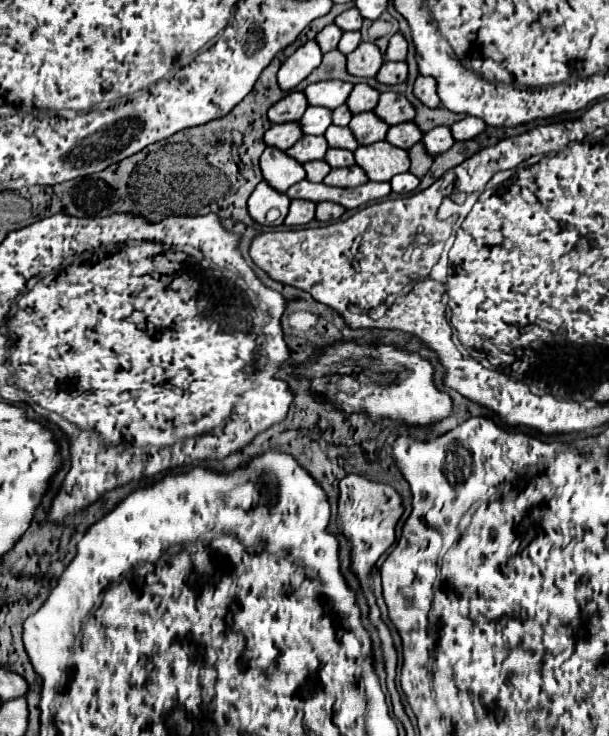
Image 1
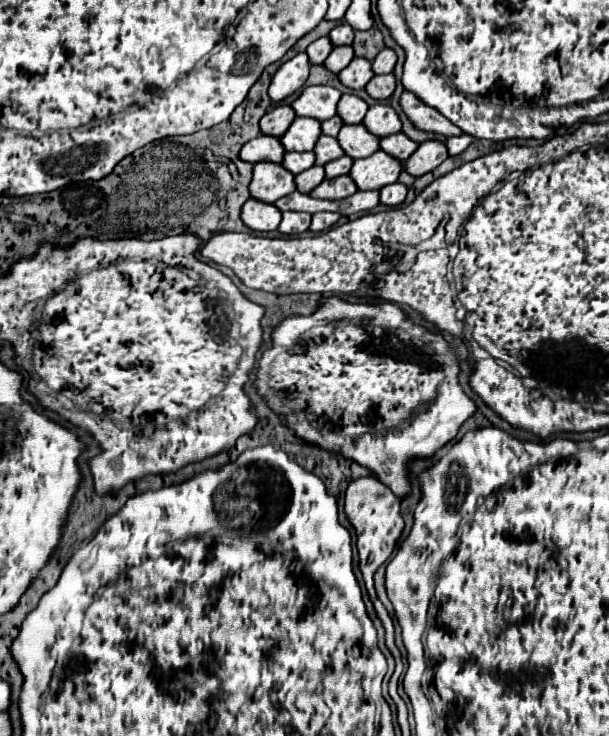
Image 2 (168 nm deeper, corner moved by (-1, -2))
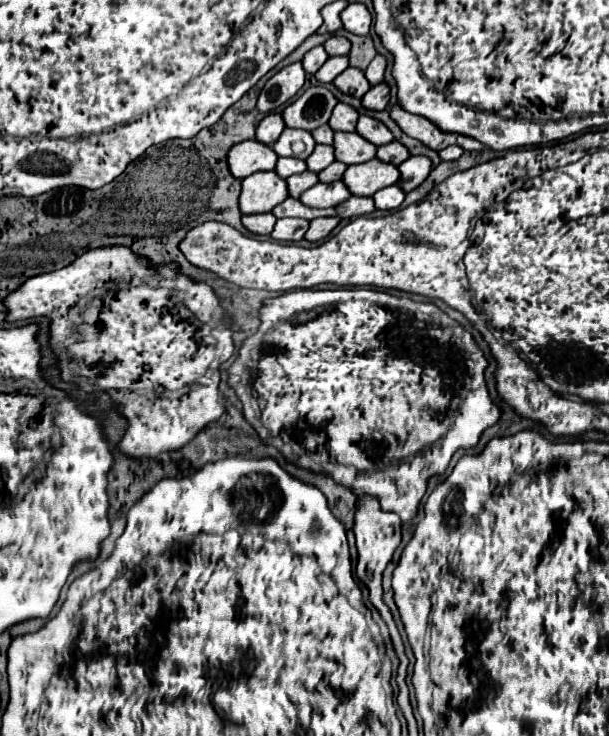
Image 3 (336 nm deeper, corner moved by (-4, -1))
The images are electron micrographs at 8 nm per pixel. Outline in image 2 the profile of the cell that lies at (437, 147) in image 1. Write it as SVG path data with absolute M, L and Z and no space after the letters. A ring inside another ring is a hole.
M428 140L428 142L420 144L416 148L416 152L404 162L404 170L408 174L412 174L414 178L418 178L418 176L424 176L426 172L434 170L436 166L440 166L446 158L448 158L446 146L442 142Z

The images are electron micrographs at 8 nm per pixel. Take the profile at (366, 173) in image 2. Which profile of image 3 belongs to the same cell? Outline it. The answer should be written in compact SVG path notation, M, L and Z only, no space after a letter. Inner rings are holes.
M377 157L359 165L351 165L343 175L343 181L349 191L359 197L373 197L373 193L383 187L395 185L399 179L399 169L393 163L385 163Z

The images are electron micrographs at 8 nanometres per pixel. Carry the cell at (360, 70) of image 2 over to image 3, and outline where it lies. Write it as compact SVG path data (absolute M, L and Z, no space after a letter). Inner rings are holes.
M349 67L345 69L341 75L337 75L337 79L333 81L343 93L351 93L353 97L363 97L367 91L369 91L369 81L363 77L363 71L361 69L355 69L355 67Z

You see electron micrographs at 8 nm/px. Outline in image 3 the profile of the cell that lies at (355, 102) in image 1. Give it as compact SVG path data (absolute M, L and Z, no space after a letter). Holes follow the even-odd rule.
M337 103L333 109L333 115L329 119L329 125L333 131L355 131L359 113L353 105L347 103Z

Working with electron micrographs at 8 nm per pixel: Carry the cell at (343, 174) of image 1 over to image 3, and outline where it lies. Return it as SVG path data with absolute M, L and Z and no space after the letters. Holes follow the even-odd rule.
M343 181L335 183L317 183L315 187L307 189L299 199L309 207L335 207L351 197L351 191Z

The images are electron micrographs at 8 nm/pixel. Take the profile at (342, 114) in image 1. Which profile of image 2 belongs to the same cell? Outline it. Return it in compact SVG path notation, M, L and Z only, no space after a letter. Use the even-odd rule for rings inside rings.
M334 116L334 118L330 118L328 122L322 122L322 124L320 124L320 128L322 128L322 134L336 136L336 134L340 132L340 128L342 128L342 122L340 122L340 118L338 118L338 116Z

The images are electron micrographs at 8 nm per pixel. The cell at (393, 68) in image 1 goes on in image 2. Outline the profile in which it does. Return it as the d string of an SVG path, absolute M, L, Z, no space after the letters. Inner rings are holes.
M382 74L382 76L374 76L368 84L366 84L366 92L370 98L374 100L386 100L392 96L396 88L396 80L394 74Z

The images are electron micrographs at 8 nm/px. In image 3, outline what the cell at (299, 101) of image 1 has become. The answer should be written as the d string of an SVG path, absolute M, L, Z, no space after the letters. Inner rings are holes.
M269 113L267 117L263 117L263 121L257 125L257 135L255 139L257 141L263 141L265 145L273 145L279 135L283 133L285 129L285 121L283 121L283 115L281 113Z

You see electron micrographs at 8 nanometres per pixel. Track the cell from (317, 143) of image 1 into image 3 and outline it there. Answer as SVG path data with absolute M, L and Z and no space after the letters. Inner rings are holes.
M281 157L277 161L277 167L275 167L277 175L283 179L287 179L289 175L295 175L295 173L303 173L305 169L307 169L307 163L303 159L297 159L297 157Z

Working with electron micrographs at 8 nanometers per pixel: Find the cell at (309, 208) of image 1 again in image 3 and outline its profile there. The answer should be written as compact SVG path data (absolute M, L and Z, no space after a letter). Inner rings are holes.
M277 219L275 229L271 233L277 241L301 241L309 229L309 223L305 219Z

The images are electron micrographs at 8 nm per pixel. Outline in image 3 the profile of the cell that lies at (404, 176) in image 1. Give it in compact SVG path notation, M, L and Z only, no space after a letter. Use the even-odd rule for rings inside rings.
M393 185L393 187L385 187L385 189L377 191L373 195L373 199L375 199L375 207L377 209L393 211L405 201L405 193L403 193L403 189L399 185Z

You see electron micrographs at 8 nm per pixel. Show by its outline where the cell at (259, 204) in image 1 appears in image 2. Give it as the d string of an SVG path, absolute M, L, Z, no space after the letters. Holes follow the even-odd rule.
M250 198L244 206L242 206L242 214L240 214L242 222L256 232L270 232L276 230L280 224L282 214L276 210L276 206L266 204L266 202L256 202L254 198Z

